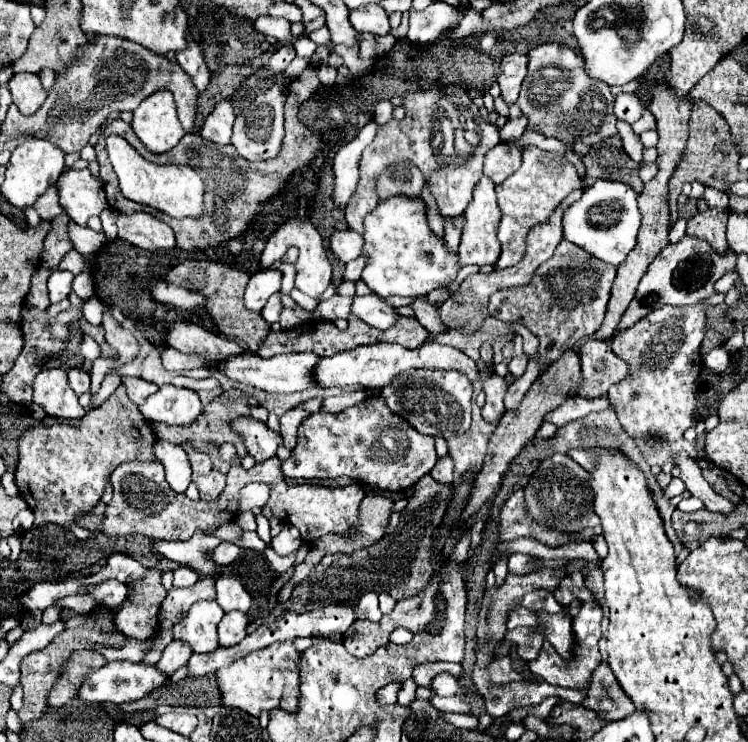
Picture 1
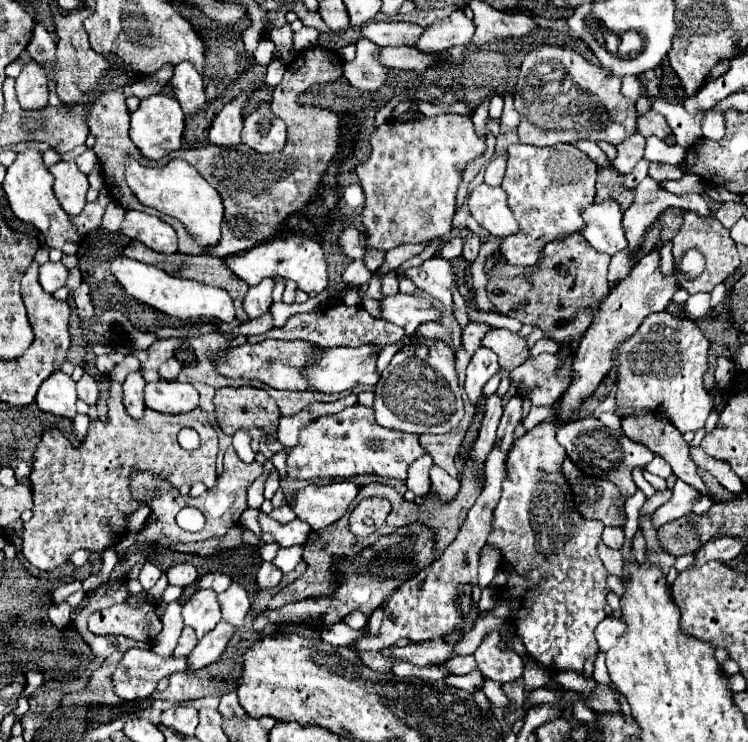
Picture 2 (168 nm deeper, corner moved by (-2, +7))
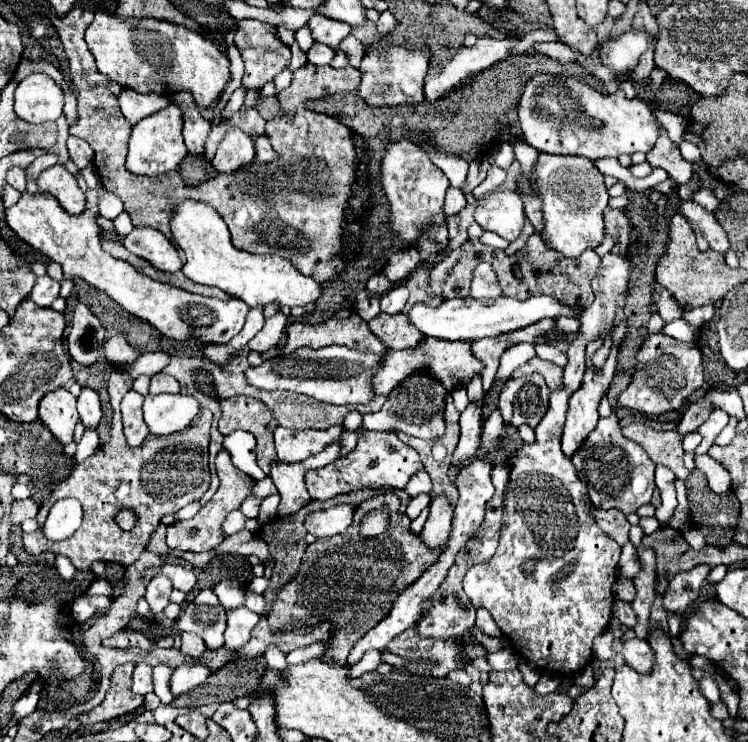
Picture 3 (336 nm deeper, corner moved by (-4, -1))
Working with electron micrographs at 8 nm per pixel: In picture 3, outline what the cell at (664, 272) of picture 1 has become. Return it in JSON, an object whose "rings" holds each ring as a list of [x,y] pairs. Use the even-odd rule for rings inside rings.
{"rings":[[[626,322],[616,326],[614,328],[614,346],[610,350],[610,356],[606,358],[606,364],[596,370],[596,368],[588,368],[586,374],[584,374],[584,382],[582,386],[570,396],[570,408],[568,408],[568,418],[566,418],[566,424],[564,424],[564,434],[562,434],[562,452],[566,458],[572,458],[574,452],[580,448],[580,444],[584,444],[586,436],[596,428],[596,422],[598,422],[598,404],[600,404],[600,398],[602,394],[608,390],[608,384],[614,376],[614,370],[616,370],[616,356],[618,356],[618,348],[620,348],[620,342],[624,340],[626,336]]]}

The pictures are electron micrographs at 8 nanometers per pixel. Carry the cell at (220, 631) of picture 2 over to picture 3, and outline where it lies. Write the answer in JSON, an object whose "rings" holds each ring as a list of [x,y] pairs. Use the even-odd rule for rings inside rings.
{"rings":[[[182,664],[174,668],[170,676],[170,692],[174,698],[178,698],[184,692],[202,684],[208,676],[210,676],[210,668],[206,668],[204,664]]]}

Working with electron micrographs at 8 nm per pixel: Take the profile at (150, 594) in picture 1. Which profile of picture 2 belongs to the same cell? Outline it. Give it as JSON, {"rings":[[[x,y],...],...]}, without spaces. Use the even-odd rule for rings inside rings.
{"rings":[[[144,600],[140,606],[122,602],[94,612],[88,620],[88,628],[92,628],[90,632],[94,634],[122,634],[134,640],[152,642],[160,634],[162,622],[156,614],[156,602]]]}

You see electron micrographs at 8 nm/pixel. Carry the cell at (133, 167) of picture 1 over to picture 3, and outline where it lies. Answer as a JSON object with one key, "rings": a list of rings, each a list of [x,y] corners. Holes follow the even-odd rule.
{"rings":[[[186,200],[174,210],[172,236],[176,244],[186,252],[186,264],[182,268],[184,276],[196,284],[216,286],[226,294],[246,302],[248,306],[306,306],[320,296],[320,284],[310,276],[302,276],[296,266],[282,258],[270,254],[250,254],[238,250],[230,242],[230,234],[224,234],[224,220],[208,204]]]}

